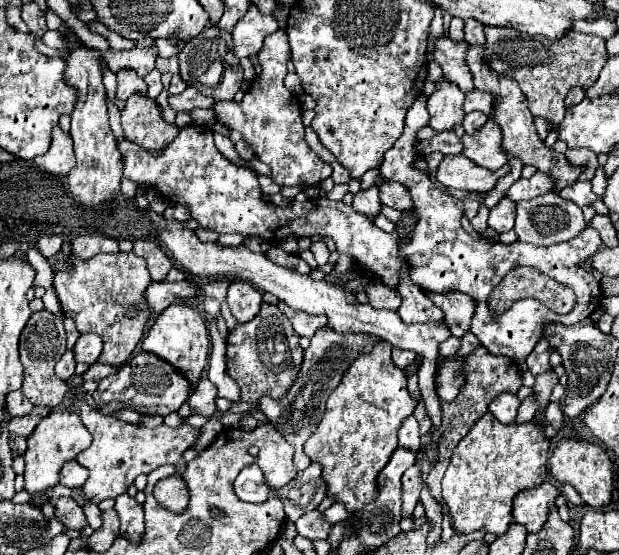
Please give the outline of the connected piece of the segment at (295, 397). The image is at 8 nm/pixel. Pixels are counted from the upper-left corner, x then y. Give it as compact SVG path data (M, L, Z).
M328 327L318 329L316 335L312 337L310 347L304 351L302 367L300 367L292 387L288 389L288 393L280 401L272 399L272 397L260 397L254 403L268 417L268 421L272 421L272 425L286 437L286 441L296 447L294 461L296 461L298 469L306 469L310 465L310 457L304 453L302 447L304 447L306 439L316 431L318 421L324 415L326 399L338 387L344 371L356 359L356 355L360 351L370 351L376 341L380 341L380 339L368 337L368 335L336 335Z

